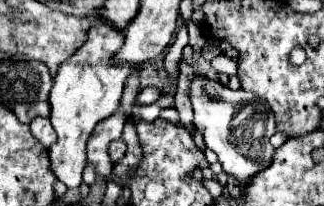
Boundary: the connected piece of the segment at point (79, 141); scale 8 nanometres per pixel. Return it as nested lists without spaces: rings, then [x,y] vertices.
[[[95,19],[89,31],[89,39],[77,49],[65,63],[61,63],[59,73],[55,77],[51,89],[51,125],[57,133],[57,141],[47,149],[53,175],[67,185],[67,189],[75,189],[81,185],[81,173],[87,165],[87,139],[93,133],[95,125],[113,115],[119,107],[121,93],[125,81],[131,73],[137,73],[137,67],[115,67],[113,55],[119,51],[123,43],[123,33],[109,27],[103,19]]]

